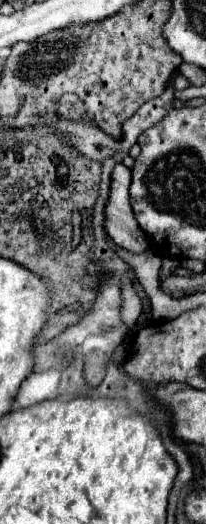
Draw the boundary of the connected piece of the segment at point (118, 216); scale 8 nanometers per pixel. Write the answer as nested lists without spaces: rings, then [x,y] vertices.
[[[116,164],[112,170],[110,194],[104,208],[104,228],[114,244],[122,246],[132,254],[142,254],[150,248],[148,236],[136,224],[130,208],[130,170],[124,164]]]

